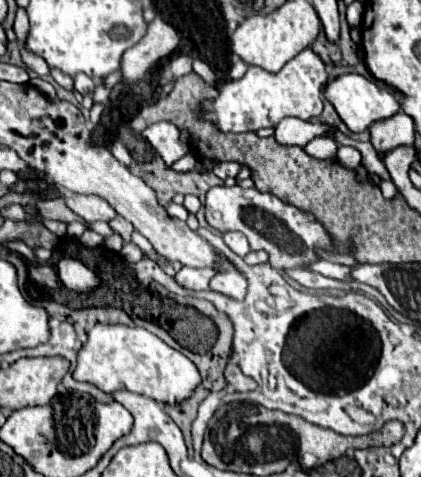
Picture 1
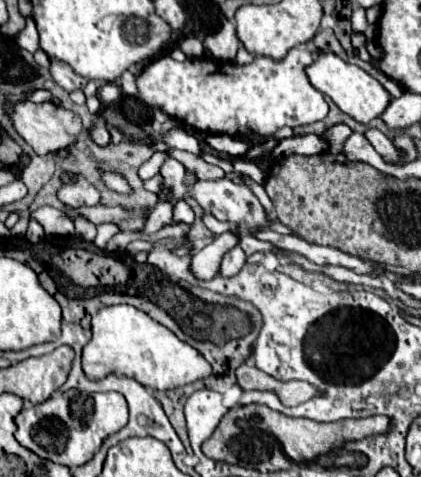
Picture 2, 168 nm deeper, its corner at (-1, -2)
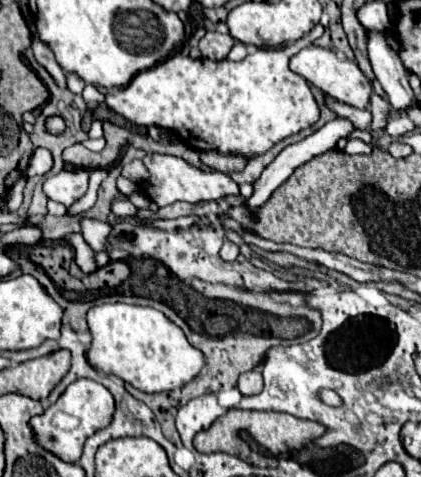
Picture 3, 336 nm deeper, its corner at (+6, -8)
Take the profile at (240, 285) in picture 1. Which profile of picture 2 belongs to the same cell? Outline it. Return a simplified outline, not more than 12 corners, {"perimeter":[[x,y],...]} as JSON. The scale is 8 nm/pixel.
{"perimeter":[[240,246],[224,256],[220,274],[232,278],[242,270],[246,254]]}

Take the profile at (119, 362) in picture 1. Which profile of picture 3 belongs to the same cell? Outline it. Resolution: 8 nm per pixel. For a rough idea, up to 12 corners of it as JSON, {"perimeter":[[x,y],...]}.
{"perimeter":[[155,308],[89,310],[87,362],[143,392],[205,364]]}

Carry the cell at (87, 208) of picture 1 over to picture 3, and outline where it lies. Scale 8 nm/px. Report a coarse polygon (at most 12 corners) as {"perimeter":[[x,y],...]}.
{"perimeter":[[63,168],[43,184],[47,198],[75,204],[87,192],[87,168]]}

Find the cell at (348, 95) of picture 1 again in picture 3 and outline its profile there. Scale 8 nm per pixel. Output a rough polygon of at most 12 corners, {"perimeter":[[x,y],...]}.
{"perimeter":[[307,46],[291,70],[321,92],[365,108],[373,86],[357,62]]}

